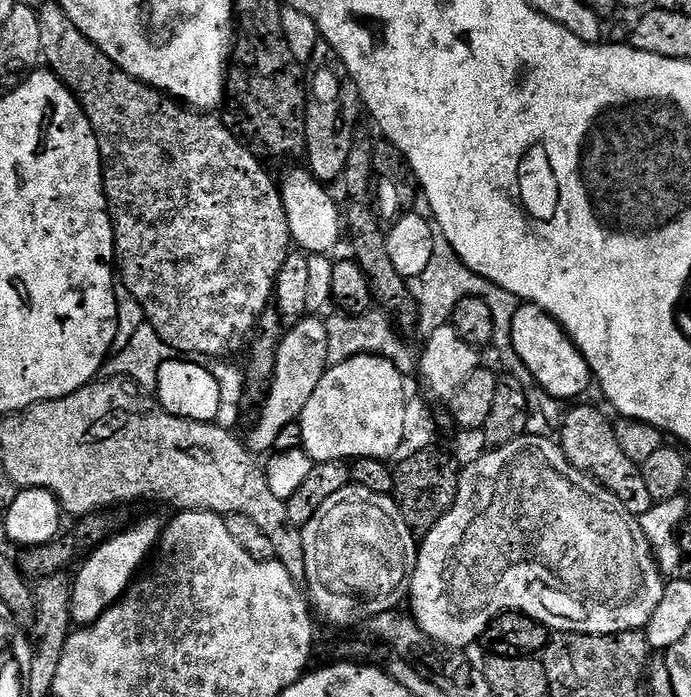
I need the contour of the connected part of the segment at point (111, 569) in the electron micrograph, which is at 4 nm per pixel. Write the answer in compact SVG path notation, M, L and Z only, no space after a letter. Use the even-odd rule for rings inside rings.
M140 520L133 528L128 528L117 536L109 535L103 544L97 544L91 549L88 561L81 566L80 573L75 573L72 581L73 625L93 624L111 604L115 604L132 587L138 573L145 567L144 559L153 555L161 535L162 524L158 521Z

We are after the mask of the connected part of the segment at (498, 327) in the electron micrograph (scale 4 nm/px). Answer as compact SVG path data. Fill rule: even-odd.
M434 231L434 254L430 254L430 266L422 270L413 280L408 281L408 288L412 292L413 299L416 300L416 311L418 313L418 328L421 328L424 334L438 330L441 326L449 323L452 318L454 306L462 302L462 298L480 297L488 307L490 307L491 317L494 318L494 334L492 335L492 348L498 352L498 358L504 372L514 377L526 389L535 387L535 380L530 370L526 369L526 364L522 362L514 350L512 330L514 314L520 305L517 296L502 290L497 284L489 280L482 279L474 274L467 266L460 261L458 254L446 242L446 234L440 231Z

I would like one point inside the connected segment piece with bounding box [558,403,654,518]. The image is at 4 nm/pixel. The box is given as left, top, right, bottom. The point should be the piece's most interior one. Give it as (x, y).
(588, 439)

